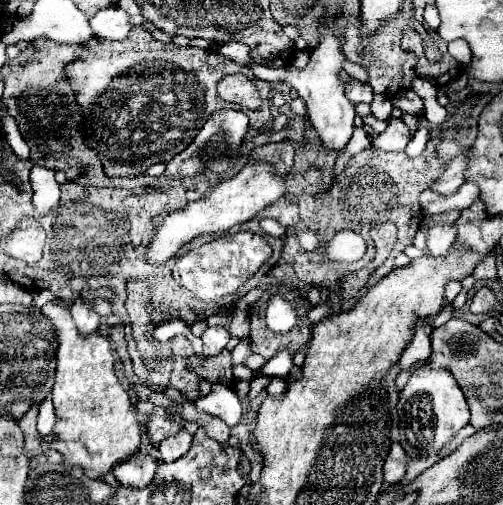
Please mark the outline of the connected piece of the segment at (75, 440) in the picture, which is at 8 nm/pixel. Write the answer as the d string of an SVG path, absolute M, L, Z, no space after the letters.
M48 303L42 309L42 315L54 325L54 337L58 341L56 347L56 381L52 387L52 401L56 409L56 425L54 431L58 435L56 441L52 441L52 449L64 455L64 465L80 465L86 469L88 477L100 479L104 473L108 473L118 461L128 459L132 453L138 451L140 447L140 423L138 423L138 413L136 405L132 403L130 395L124 391L120 385L116 373L114 373L114 357L112 357L112 347L108 337L104 337L100 331L94 331L86 337L78 333L74 327L70 309L58 303Z

